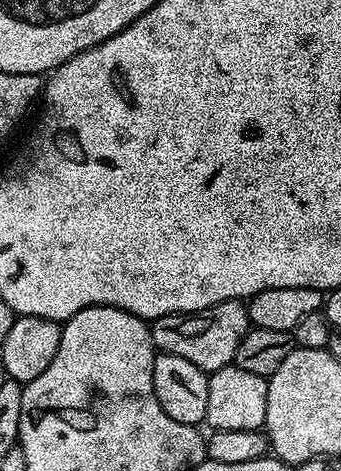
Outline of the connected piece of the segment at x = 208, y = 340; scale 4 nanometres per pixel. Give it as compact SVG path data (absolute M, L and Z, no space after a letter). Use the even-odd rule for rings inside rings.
M241 300L221 301L219 305L195 313L164 315L149 322L149 327L155 350L168 355L180 355L180 359L196 363L196 367L203 369L207 375L225 365L234 364L236 347L240 347L244 335L252 328L249 308Z

